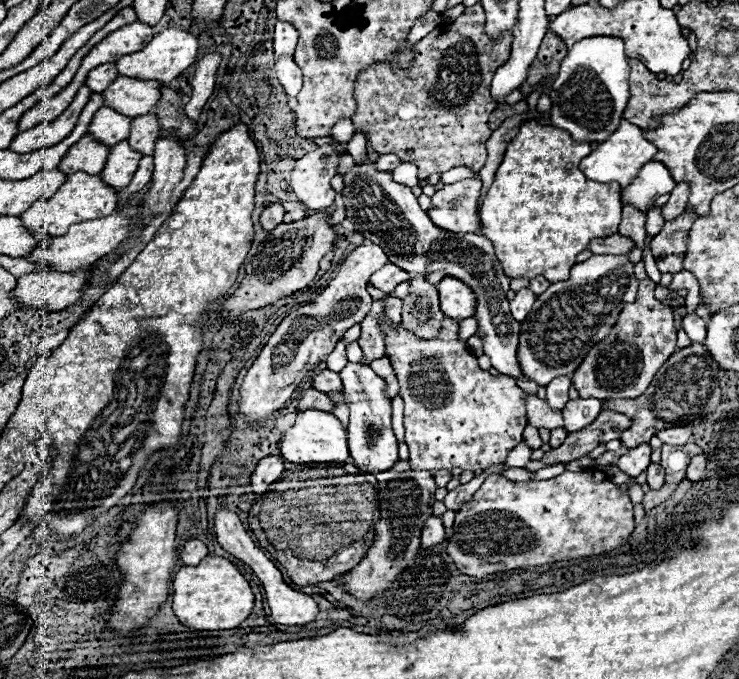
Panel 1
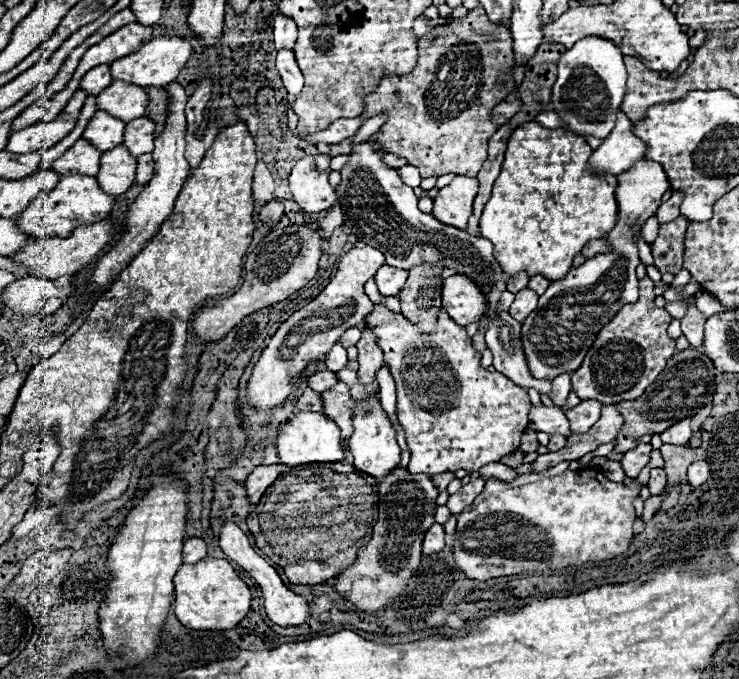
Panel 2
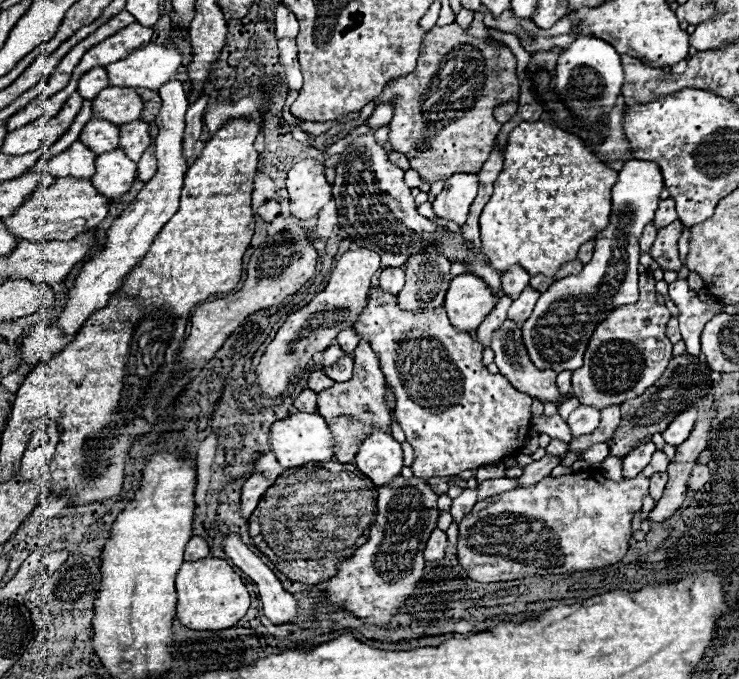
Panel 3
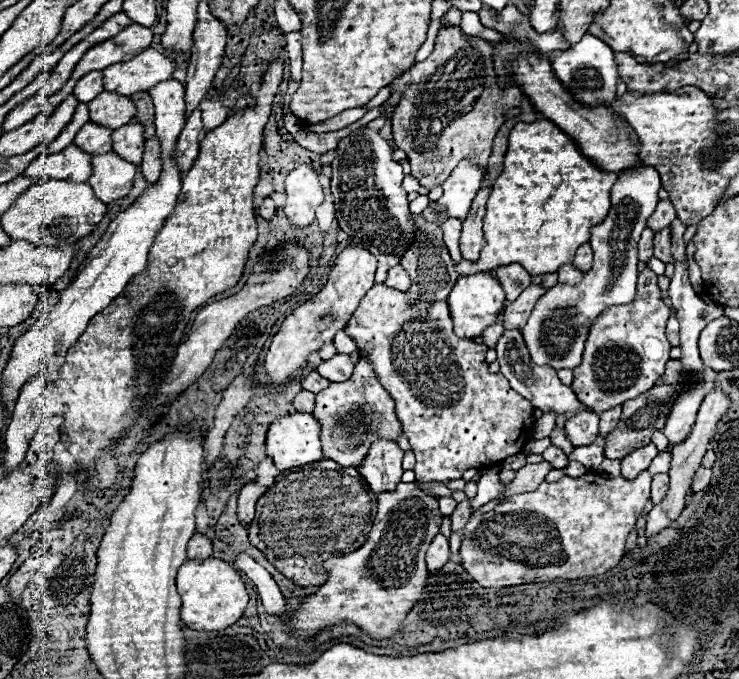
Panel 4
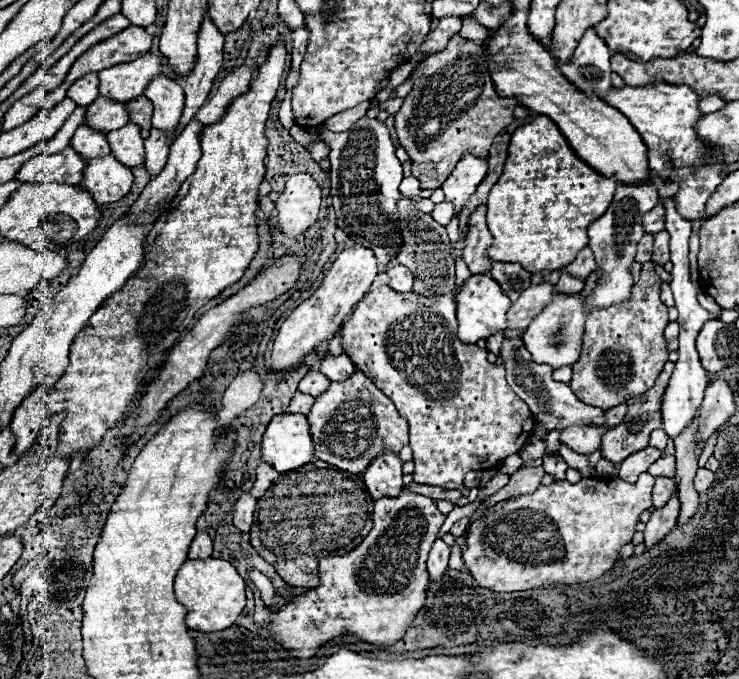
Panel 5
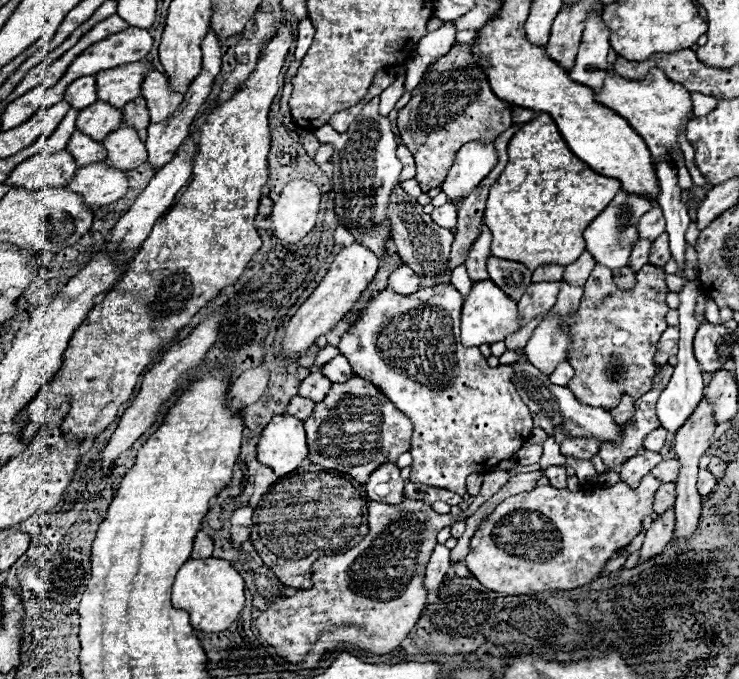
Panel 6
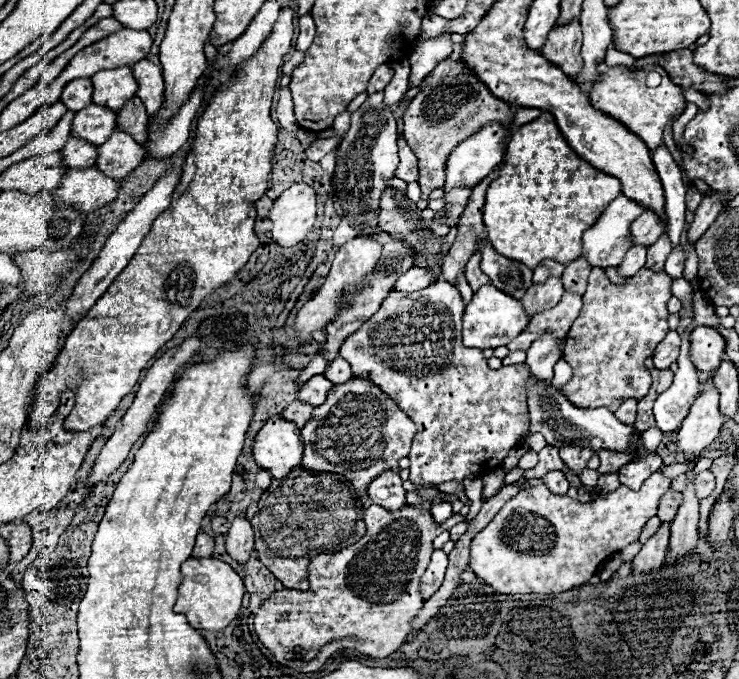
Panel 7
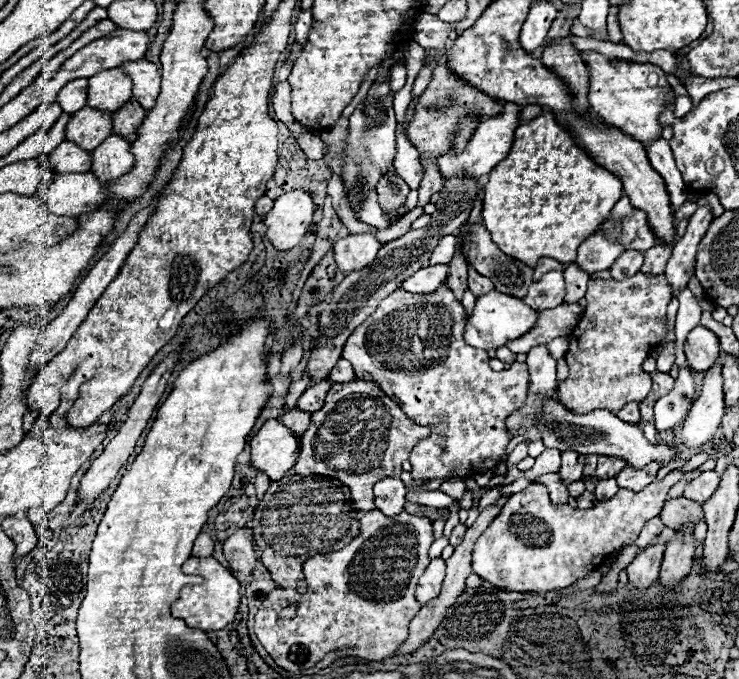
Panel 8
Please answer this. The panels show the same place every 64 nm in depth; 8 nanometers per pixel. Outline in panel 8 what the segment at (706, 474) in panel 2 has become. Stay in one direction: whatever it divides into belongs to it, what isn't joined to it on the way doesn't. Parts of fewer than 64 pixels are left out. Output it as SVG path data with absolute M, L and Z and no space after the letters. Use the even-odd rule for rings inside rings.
M706 470L686 486L684 496L696 502L706 502L708 496L712 496L712 492L718 488L718 482L718 474L714 470Z

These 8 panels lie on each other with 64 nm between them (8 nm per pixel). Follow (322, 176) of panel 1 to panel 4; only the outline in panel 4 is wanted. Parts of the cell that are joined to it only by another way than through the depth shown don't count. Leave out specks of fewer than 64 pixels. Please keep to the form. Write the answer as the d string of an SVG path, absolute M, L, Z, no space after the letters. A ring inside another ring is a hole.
M300 164L286 178L284 214L296 226L308 226L316 216L316 208L324 202L324 186L312 164Z

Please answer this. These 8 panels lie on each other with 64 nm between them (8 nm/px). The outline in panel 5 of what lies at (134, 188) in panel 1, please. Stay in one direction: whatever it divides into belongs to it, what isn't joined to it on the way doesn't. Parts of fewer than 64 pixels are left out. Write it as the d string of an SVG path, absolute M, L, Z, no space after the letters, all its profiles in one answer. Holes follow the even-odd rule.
M156 128L150 130L150 136L146 138L146 160L144 160L144 168L150 174L150 178L158 176L166 166L170 144L172 142L160 130Z

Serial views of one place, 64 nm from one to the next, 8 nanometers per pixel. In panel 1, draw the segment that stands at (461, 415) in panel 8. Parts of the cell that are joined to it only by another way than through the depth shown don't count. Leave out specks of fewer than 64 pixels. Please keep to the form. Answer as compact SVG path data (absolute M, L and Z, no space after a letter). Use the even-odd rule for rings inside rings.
M446 318L444 320L444 326L440 330L440 336L434 338L434 340L420 340L416 338L412 332L404 330L402 326L394 326L392 322L388 322L388 330L386 330L386 356L390 358L392 366L394 366L394 372L400 380L400 394L404 398L404 428L406 428L406 444L410 448L410 466L412 470L444 470L444 468L462 468L462 470L484 470L488 468L490 464L498 464L498 462L504 462L506 456L514 450L514 446L518 446L522 442L522 432L524 432L524 426L526 426L526 404L524 404L524 392L516 386L514 378L508 378L508 376L500 376L500 378L494 378L490 372L484 372L480 370L478 366L478 358L470 352L468 344L460 342L458 340L458 322L452 320L452 318Z

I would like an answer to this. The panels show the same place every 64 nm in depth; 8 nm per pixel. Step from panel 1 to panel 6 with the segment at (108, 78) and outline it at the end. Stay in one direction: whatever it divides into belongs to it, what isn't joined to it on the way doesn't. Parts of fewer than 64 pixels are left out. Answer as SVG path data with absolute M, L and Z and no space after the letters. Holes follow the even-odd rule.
M82 76L82 78L74 80L66 88L64 100L76 110L82 110L82 108L94 104L98 100L98 96L96 96L96 78L94 76Z

